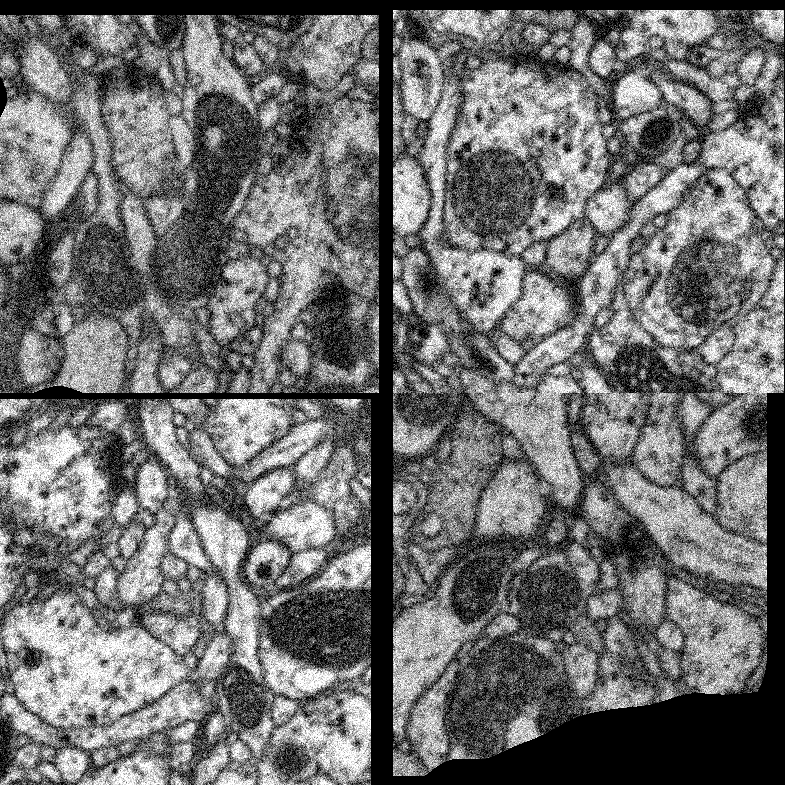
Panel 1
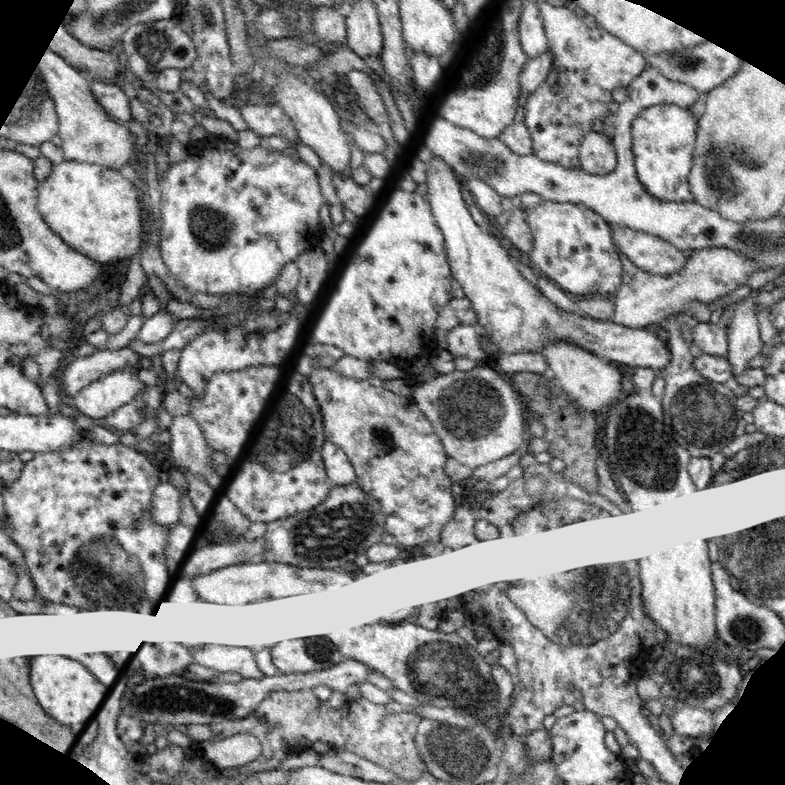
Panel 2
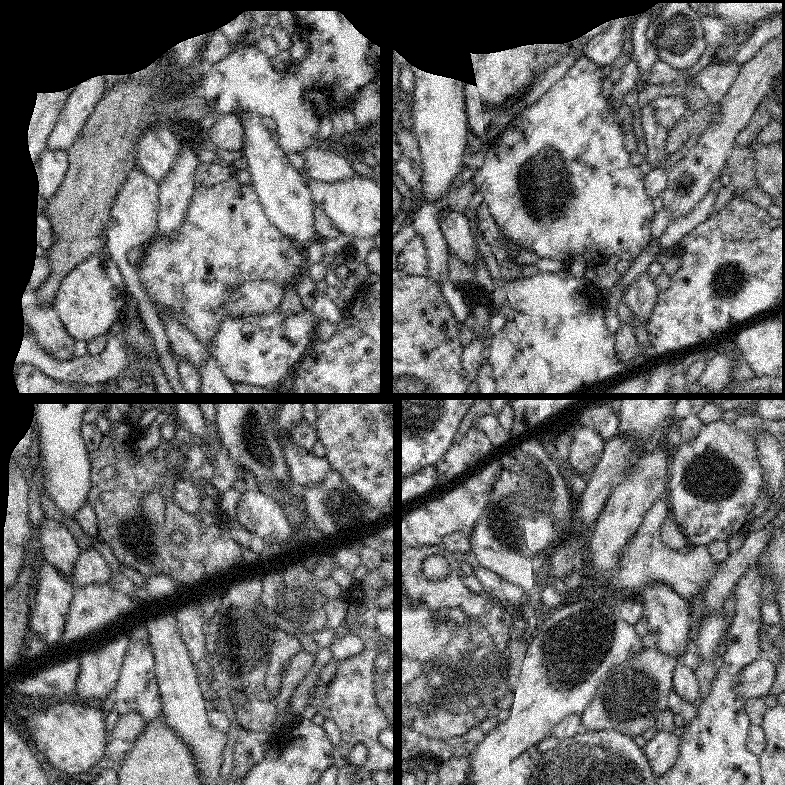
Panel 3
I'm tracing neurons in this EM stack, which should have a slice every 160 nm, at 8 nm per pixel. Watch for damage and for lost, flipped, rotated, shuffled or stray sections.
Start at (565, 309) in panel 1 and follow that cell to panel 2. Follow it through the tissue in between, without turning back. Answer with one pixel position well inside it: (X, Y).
(180, 593)

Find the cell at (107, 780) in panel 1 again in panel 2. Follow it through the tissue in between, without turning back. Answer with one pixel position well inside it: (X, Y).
(520, 318)

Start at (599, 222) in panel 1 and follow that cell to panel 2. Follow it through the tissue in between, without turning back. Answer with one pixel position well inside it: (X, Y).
(167, 508)

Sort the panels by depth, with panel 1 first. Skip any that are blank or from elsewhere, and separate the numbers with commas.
1, 2, 3

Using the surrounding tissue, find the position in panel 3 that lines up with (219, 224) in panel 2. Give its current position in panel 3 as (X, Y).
(548, 175)

